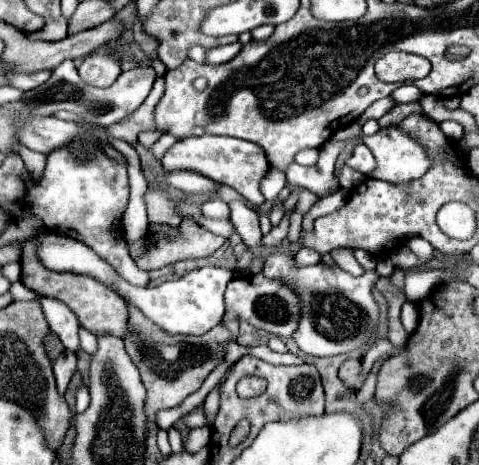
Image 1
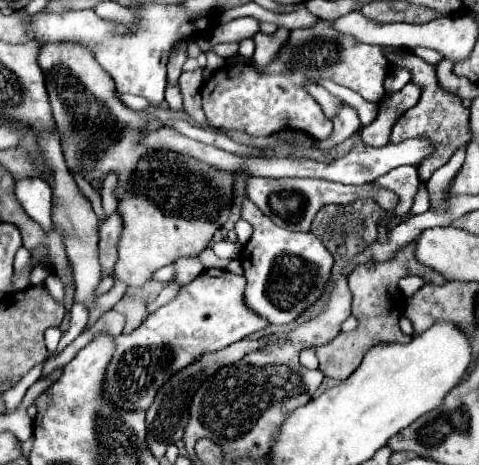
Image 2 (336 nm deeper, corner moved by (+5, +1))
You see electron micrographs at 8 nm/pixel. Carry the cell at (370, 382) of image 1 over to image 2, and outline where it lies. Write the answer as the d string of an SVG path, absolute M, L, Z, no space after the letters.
M414 275L404 277L404 279L400 281L400 289L402 289L402 293L404 293L406 297L414 295L414 293L418 291L418 277L414 277Z

